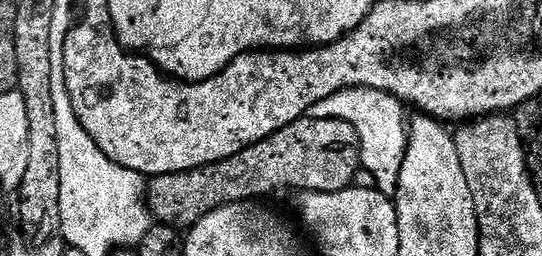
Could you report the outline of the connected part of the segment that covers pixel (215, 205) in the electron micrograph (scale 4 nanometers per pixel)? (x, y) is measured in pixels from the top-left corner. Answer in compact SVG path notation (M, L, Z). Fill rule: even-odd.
M300 117L294 123L271 133L266 139L246 147L246 151L238 151L238 155L230 155L230 159L222 159L218 163L210 163L206 167L198 167L190 171L178 171L170 175L158 175L151 178L146 185L146 204L148 212L161 225L170 225L174 229L187 231L193 225L210 215L210 211L218 211L227 205L242 205L255 202L255 197L268 197L279 191L283 185L289 185L295 191L306 193L337 193L343 189L353 188L356 172L361 172L360 140L358 131L337 117L319 117L310 119Z

